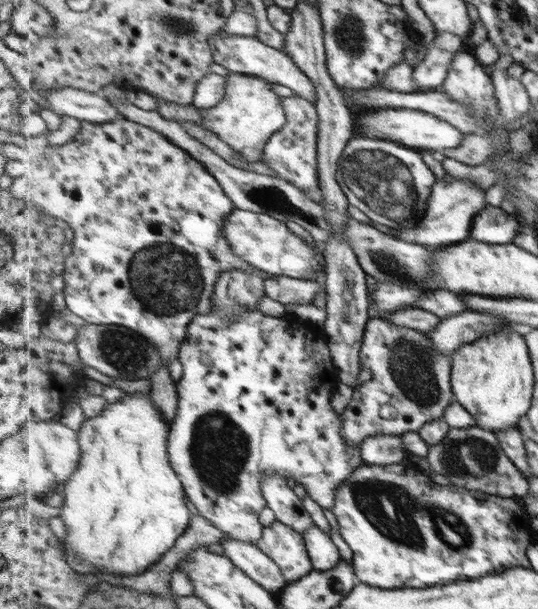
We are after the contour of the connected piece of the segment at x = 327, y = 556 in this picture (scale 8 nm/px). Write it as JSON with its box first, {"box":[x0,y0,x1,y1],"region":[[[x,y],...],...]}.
{"box":[303,524,341,570],"region":[[[315,524],[303,537],[315,570],[332,570],[341,563],[340,549],[327,531]]]}

